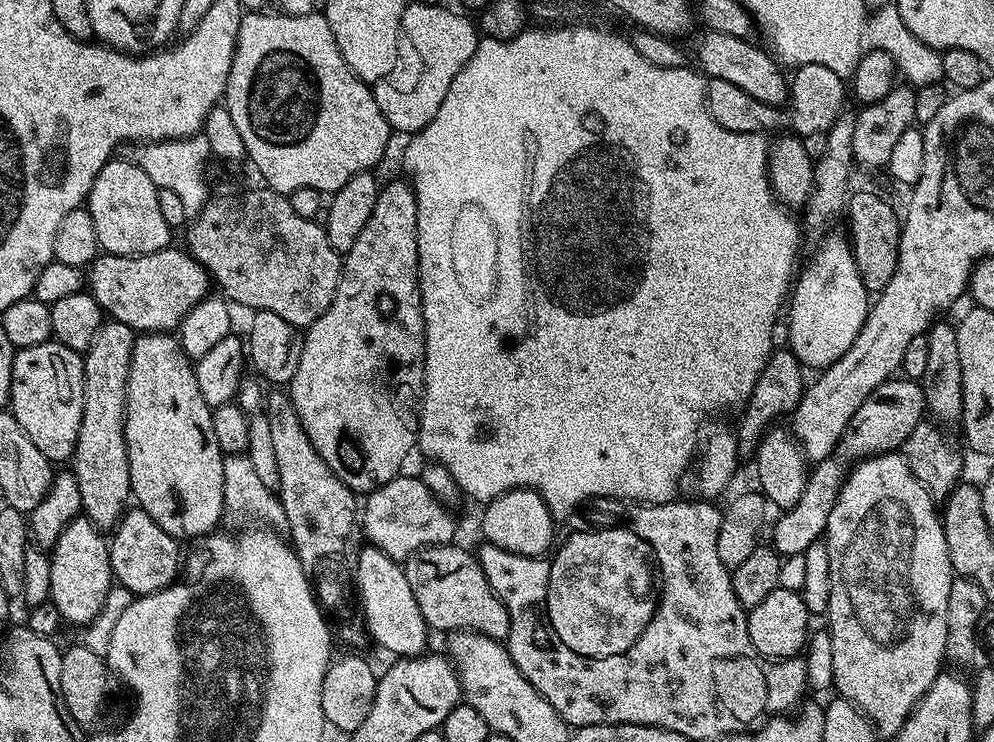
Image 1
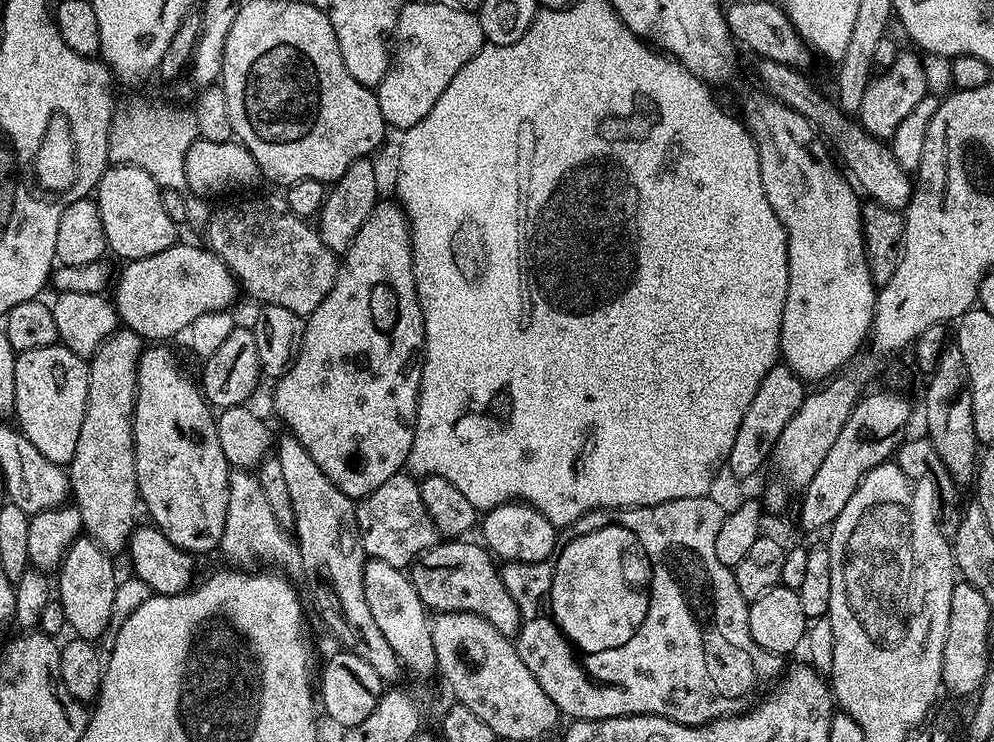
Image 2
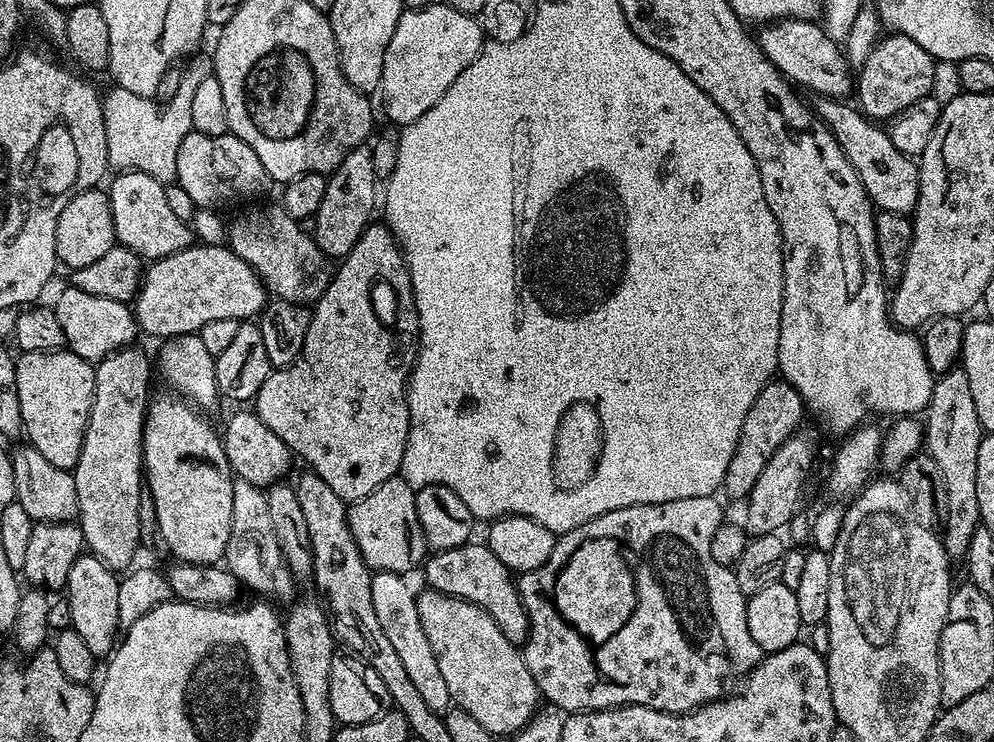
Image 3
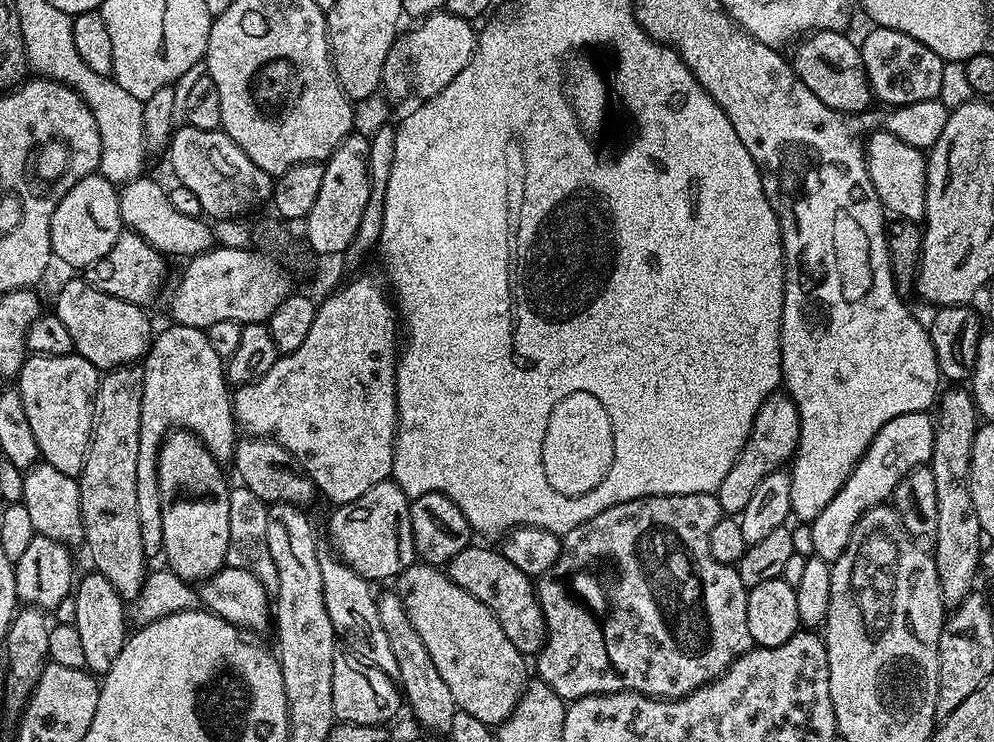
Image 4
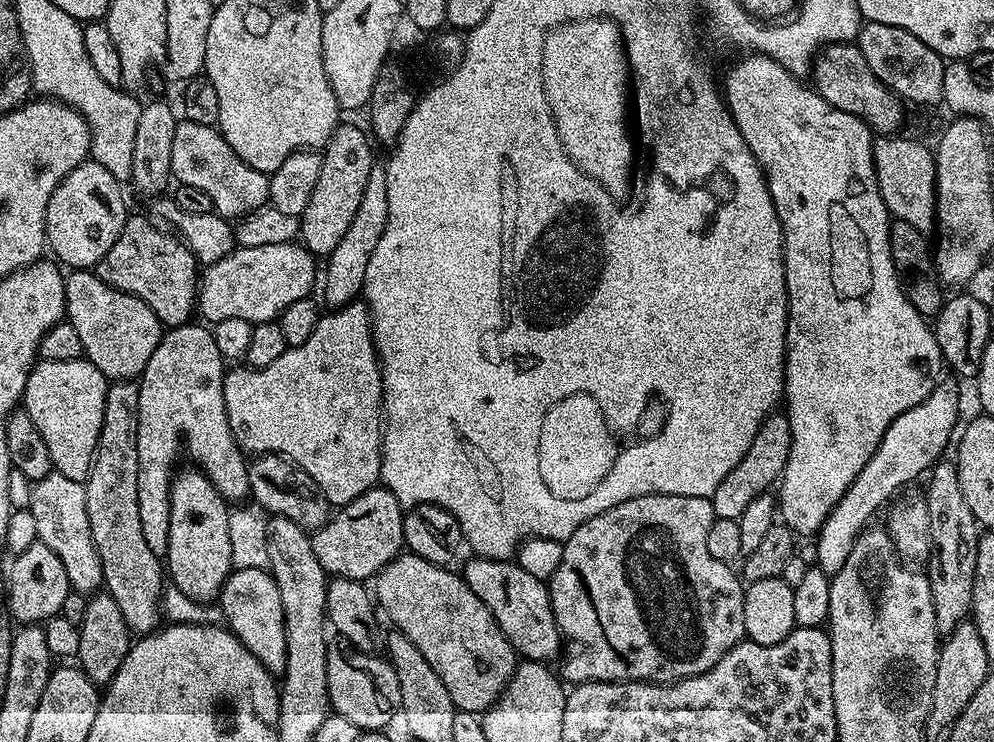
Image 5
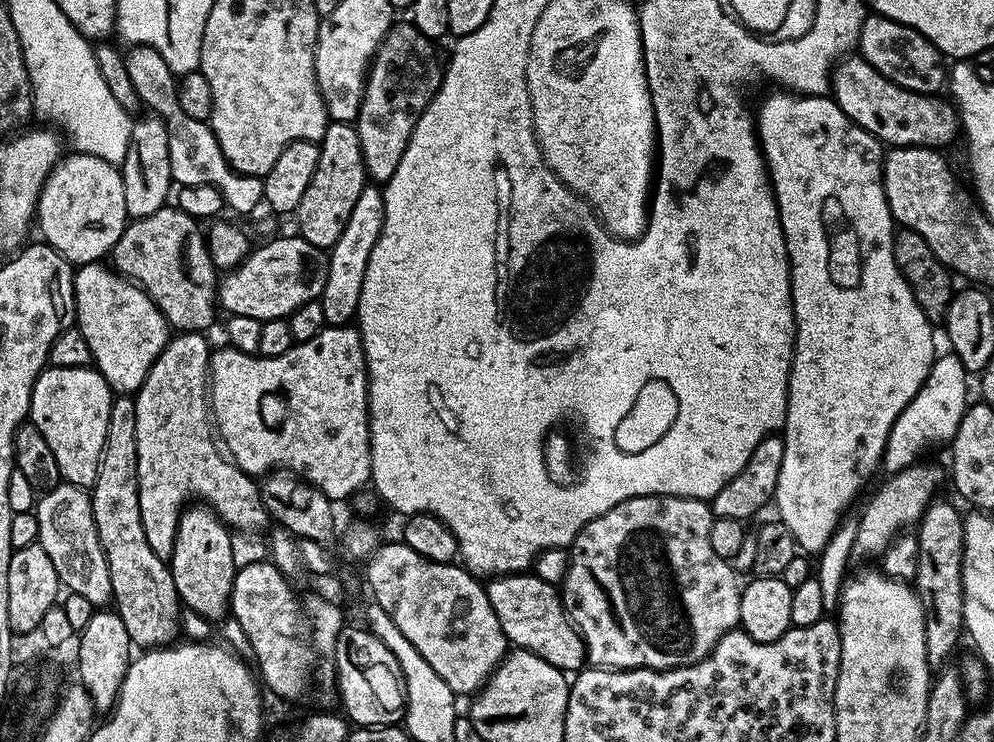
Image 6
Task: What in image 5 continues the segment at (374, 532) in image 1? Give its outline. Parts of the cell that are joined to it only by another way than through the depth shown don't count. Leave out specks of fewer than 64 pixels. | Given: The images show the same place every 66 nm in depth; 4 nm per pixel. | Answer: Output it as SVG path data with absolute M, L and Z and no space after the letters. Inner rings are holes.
M377 486L366 490L366 494L354 498L354 502L333 511L324 527L311 533L314 558L318 558L329 577L371 581L395 556L405 551L405 511L388 488Z

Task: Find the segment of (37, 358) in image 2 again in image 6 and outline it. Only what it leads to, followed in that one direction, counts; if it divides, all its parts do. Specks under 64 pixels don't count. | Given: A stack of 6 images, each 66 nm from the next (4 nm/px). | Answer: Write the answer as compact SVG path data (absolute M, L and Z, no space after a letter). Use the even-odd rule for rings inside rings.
M95 367L53 368L40 373L30 398L30 422L38 426L42 438L58 461L60 479L85 490L98 478L102 450L106 446L106 426L110 426L110 410L114 393L101 372Z

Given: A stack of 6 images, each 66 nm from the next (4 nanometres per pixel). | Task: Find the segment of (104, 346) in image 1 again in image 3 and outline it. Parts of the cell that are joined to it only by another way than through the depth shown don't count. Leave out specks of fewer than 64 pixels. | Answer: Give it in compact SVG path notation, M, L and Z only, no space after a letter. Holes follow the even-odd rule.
M129 346L127 348L119 348L117 352L111 352L105 360L99 361L95 365L96 370L96 385L94 386L94 402L92 403L92 409L90 410L90 418L88 419L88 425L86 426L86 434L84 435L84 441L82 442L82 454L78 458L75 469L72 472L74 478L74 490L78 490L78 510L76 515L78 517L78 527L82 530L84 535L84 542L87 551L91 555L99 558L107 568L113 570L128 570L133 567L134 561L132 559L136 556L136 551L140 548L140 532L144 536L157 535L156 530L156 511L154 510L154 502L151 496L142 493L145 491L146 484L142 479L142 473L144 471L144 418L146 411L150 403L150 391L148 387L152 384L152 364L148 361L148 356L142 349L136 348L137 346Z

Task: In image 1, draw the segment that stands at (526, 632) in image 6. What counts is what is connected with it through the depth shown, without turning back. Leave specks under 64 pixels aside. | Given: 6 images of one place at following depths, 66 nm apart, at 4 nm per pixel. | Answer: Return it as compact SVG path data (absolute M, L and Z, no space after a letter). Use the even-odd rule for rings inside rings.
M455 543L433 544L431 548L422 548L403 561L406 582L410 582L410 590L414 594L414 602L418 602L418 610L422 610L422 618L429 629L436 631L437 628L443 634L463 630L507 641L510 614L506 606L498 594L494 594L490 582L486 582L479 559L473 553L471 556L466 549L456 547Z

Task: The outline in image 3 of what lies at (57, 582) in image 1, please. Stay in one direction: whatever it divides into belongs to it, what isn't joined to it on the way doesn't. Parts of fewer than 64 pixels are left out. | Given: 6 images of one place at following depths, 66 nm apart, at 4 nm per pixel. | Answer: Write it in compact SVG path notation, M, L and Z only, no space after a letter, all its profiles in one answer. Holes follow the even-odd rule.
M81 554L74 562L74 566L70 566L70 578L66 585L66 597L73 619L70 628L82 636L87 649L96 658L102 658L104 655L107 657L118 643L118 633L121 631L118 622L119 593L120 580L113 569L107 568L98 557Z

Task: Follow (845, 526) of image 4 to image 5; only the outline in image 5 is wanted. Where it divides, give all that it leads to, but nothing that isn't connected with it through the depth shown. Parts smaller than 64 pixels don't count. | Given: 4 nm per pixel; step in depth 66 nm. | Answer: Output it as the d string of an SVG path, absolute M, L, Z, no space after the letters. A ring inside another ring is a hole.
M944 382L926 399L918 402L918 406L906 410L906 414L898 414L898 418L890 422L882 442L878 442L878 450L874 450L870 462L866 462L858 478L854 478L846 494L830 510L830 514L822 522L820 531L816 533L815 567L823 570L829 577L842 570L846 558L850 558L850 550L854 550L854 542L864 533L865 528L869 527L871 520L868 519L880 507L881 511L897 493L907 489L911 480L918 479L920 475L923 477L932 465L945 455L944 447L947 446L948 439L950 444L957 431L956 415L959 412L960 400L956 397L955 390Z

